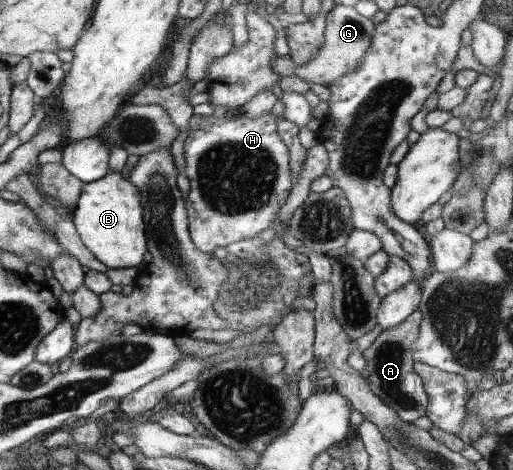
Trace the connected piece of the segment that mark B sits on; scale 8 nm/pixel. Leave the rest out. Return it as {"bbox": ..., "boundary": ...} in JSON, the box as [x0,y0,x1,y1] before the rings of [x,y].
{"bbox":[71,172,148,268],"boundary":[[[109,172],[99,181],[84,183],[71,220],[85,247],[108,268],[140,267],[148,250],[141,195],[122,173]]]}

